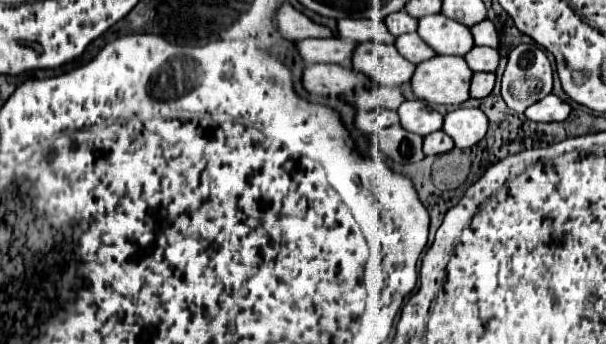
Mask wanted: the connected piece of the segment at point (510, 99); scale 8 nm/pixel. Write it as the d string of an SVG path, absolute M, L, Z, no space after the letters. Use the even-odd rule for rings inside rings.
M517 45L509 53L509 61L501 79L501 97L505 103L523 113L541 97L549 95L553 87L553 69L539 45ZM525 55L525 65L523 65Z

